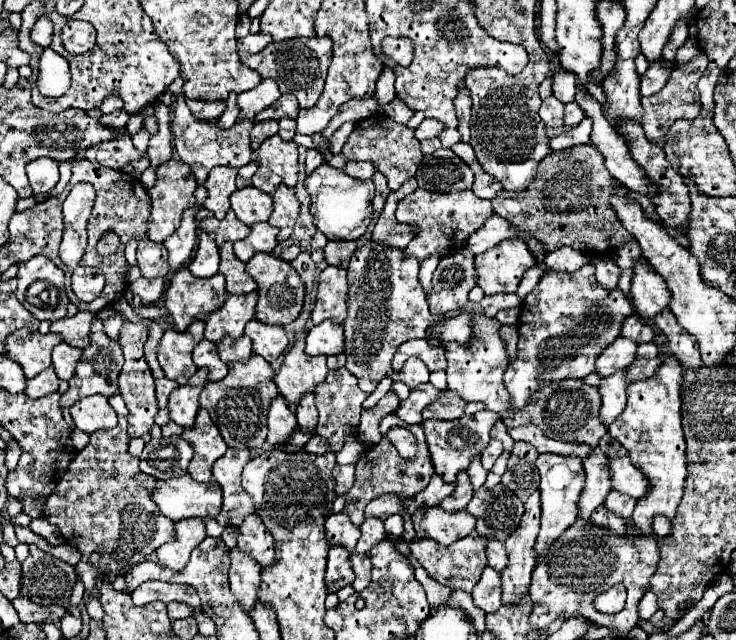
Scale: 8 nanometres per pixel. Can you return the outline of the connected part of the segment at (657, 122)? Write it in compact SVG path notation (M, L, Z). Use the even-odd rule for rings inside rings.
M699 53L693 61L685 63L685 65L675 65L675 71L671 73L671 81L667 81L667 85L651 95L651 97L643 97L641 105L643 105L643 119L641 119L641 127L645 129L645 137L649 141L659 141L665 137L665 133L669 131L669 127L677 121L677 119L693 119L699 111L701 111L701 101L699 101L699 91L697 91L697 81L703 75L703 71L707 69L707 55Z

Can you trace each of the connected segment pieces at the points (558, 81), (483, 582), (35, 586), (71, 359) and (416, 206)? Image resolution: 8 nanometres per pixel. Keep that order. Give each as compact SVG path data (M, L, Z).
M555 69L553 71L553 95L561 103L569 103L569 101L575 101L575 93L577 93L577 77L569 71Z
M485 567L479 583L473 587L473 603L485 613L493 613L501 607L501 573L493 567Z
M31 545L29 549L29 557L21 563L21 595L29 595L41 605L67 605L71 589L77 583L75 569L41 551L37 545Z
M59 343L53 349L53 367L57 371L59 379L71 379L75 373L75 365L79 363L83 351L77 347L71 347L67 343Z
M417 189L403 201L399 201L395 215L399 223L409 223L417 227L415 239L403 249L405 257L417 257L419 261L425 261L431 255L445 257L447 253L451 255L463 249L469 237L477 229L481 229L483 223L493 215L493 205L487 199L475 197L473 191L455 191L449 195L439 195L425 189Z

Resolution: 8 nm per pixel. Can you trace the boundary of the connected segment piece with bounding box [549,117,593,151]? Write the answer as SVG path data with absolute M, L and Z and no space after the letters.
M585 117L585 119L583 119L577 127L573 127L571 131L553 137L553 139L549 141L549 147L551 147L553 151L561 151L561 149L567 149L567 147L573 147L573 145L591 143L591 127L593 127L593 121L591 121L589 117Z

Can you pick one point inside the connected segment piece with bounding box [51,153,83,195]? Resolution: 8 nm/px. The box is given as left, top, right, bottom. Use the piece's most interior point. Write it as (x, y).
(66, 166)

